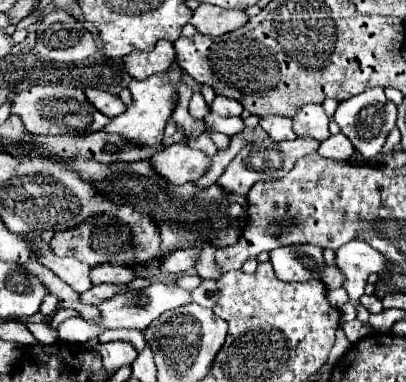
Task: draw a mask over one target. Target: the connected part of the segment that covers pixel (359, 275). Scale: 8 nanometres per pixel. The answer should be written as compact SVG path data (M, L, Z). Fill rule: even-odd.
M349 241L341 249L337 249L337 267L345 275L345 289L349 293L349 301L339 309L345 321L353 321L357 317L357 305L361 291L371 273L383 273L389 267L385 255L377 249L369 247L365 241Z

